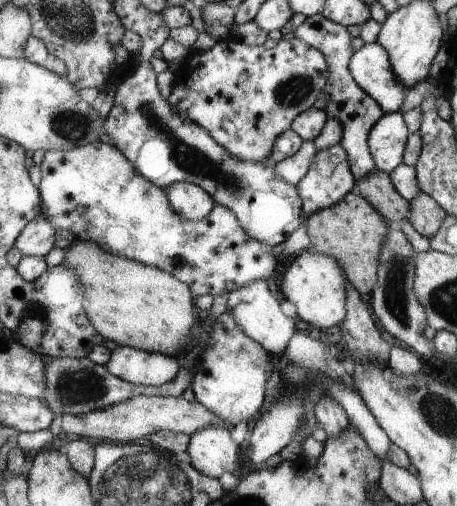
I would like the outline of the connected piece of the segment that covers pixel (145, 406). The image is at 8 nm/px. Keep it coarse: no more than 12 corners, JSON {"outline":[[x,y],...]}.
{"outline":[[135,396],[78,417],[80,436],[129,444],[234,428],[202,402]]}

